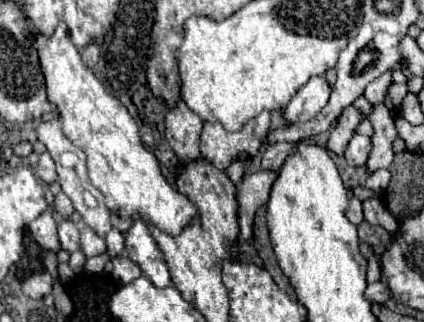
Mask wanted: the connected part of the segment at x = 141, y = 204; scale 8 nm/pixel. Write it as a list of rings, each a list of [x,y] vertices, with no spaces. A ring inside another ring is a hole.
[[[59,22],[51,36],[35,34],[33,48],[39,54],[47,98],[57,106],[63,118],[65,136],[87,154],[89,178],[105,196],[107,208],[121,218],[141,214],[147,224],[155,224],[159,230],[177,236],[191,218],[197,216],[195,206],[163,178],[157,158],[141,144],[137,124],[127,108],[109,94],[95,74],[81,62],[65,22]]]

